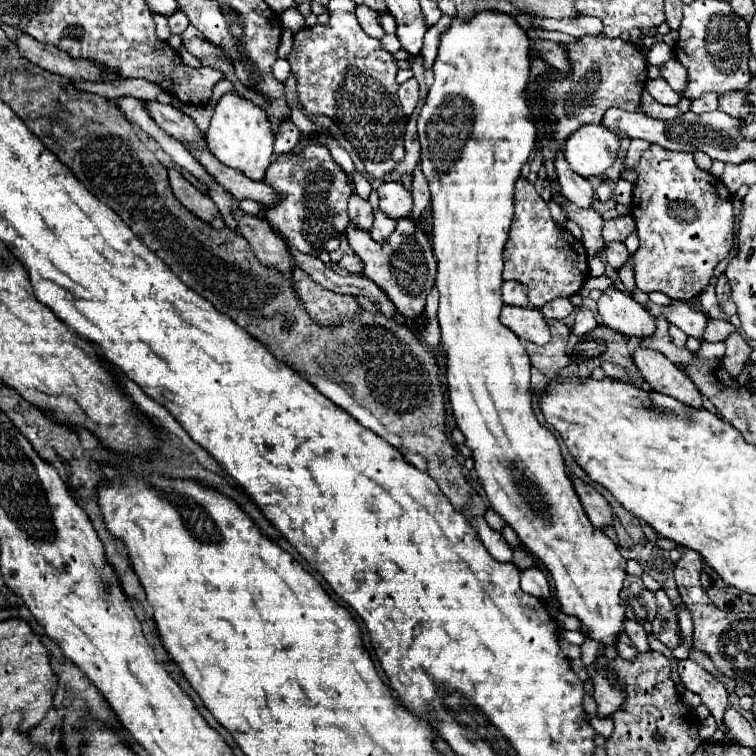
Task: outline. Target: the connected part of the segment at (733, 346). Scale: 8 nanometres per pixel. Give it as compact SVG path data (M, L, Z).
M730 333L728 335L728 341L726 341L726 353L724 353L724 367L728 369L728 373L732 373L734 378L742 372L746 361L748 361L748 355L752 353L750 345L740 337L740 333Z

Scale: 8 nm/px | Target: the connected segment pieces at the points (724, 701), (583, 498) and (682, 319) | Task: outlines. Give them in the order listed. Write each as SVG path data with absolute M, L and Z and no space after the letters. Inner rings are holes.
M692 659L680 661L678 671L680 671L680 677L682 677L682 685L688 691L700 695L702 703L710 709L710 715L716 719L718 729L724 733L724 741L736 743L734 737L730 735L726 723L724 723L724 711L728 707L728 693L726 693L724 685L712 673L708 673L698 663L694 663Z
M570 477L572 479L572 485L574 485L574 491L578 493L580 497L580 503L584 505L584 511L588 515L588 519L592 521L594 527L598 529L604 529L606 525L612 525L612 509L610 505L606 503L606 499L588 483L584 483L582 479L578 477Z
M648 301L644 309L652 317L664 317L666 321L680 327L686 335L692 335L692 337L696 337L698 341L704 343L702 331L704 331L704 325L706 325L706 315L700 313L700 311L694 311L686 301L672 301L668 307L662 307L662 305Z

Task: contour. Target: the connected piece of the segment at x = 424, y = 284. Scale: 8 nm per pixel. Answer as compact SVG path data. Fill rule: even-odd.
M406 217L398 221L394 233L382 245L364 247L364 231L356 223L348 223L346 239L352 251L364 261L364 275L372 279L388 295L394 307L408 319L422 317L426 307L426 297L436 277L436 259L424 231Z

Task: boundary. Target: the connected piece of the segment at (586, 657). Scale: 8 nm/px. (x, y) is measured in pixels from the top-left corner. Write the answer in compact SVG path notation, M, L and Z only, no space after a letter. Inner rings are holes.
M586 639L580 649L582 649L582 657L580 659L582 659L584 667L590 667L596 661L598 653L602 651L602 645L598 641L594 641L594 639Z

